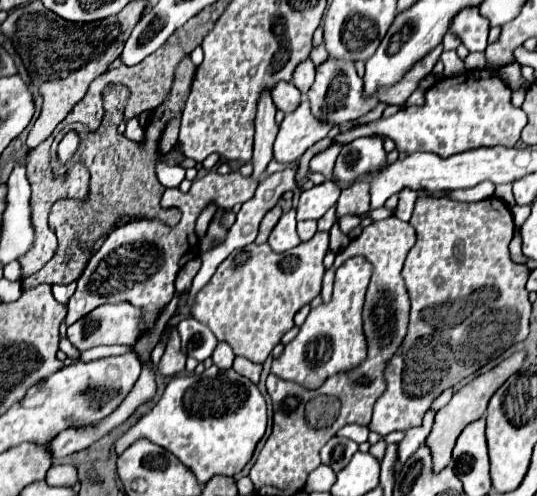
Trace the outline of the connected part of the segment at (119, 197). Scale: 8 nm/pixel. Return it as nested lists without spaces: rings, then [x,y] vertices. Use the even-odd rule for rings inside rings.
[[[186,57],[178,65],[176,81],[168,95],[168,103],[160,105],[160,109],[154,111],[154,121],[146,127],[146,141],[142,145],[136,145],[118,133],[118,125],[122,123],[124,103],[126,103],[126,87],[124,85],[110,85],[104,91],[106,113],[104,113],[102,125],[96,133],[88,133],[84,126],[78,127],[70,124],[57,134],[51,146],[51,165],[54,165],[54,171],[64,173],[64,169],[68,169],[72,163],[84,163],[90,169],[90,195],[84,201],[60,199],[52,205],[48,225],[58,237],[58,249],[56,249],[54,257],[38,273],[34,273],[32,277],[22,281],[24,287],[36,287],[40,283],[68,285],[68,283],[76,281],[90,259],[90,255],[86,253],[86,247],[92,245],[102,233],[110,233],[114,223],[120,217],[136,215],[138,219],[148,219],[148,217],[158,217],[158,213],[162,213],[160,197],[164,193],[164,187],[158,183],[156,173],[154,173],[154,161],[156,161],[156,157],[160,157],[158,141],[160,141],[160,135],[162,135],[166,123],[174,115],[182,113],[184,101],[190,93],[194,71],[196,71],[196,67],[190,61],[190,57]],[[68,131],[76,131],[80,135],[80,145],[78,145],[76,155],[72,155],[72,159],[66,165],[60,165],[56,159],[56,147],[64,137],[64,133],[68,133]]]

